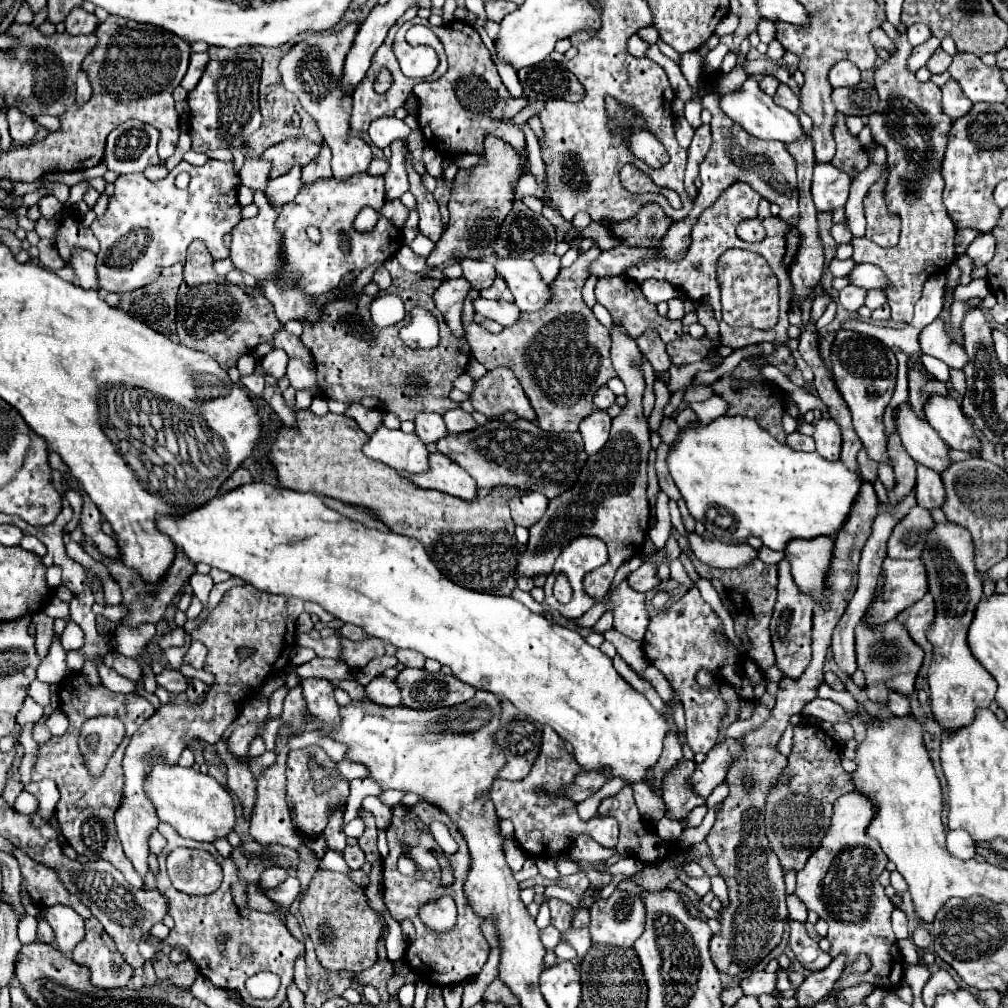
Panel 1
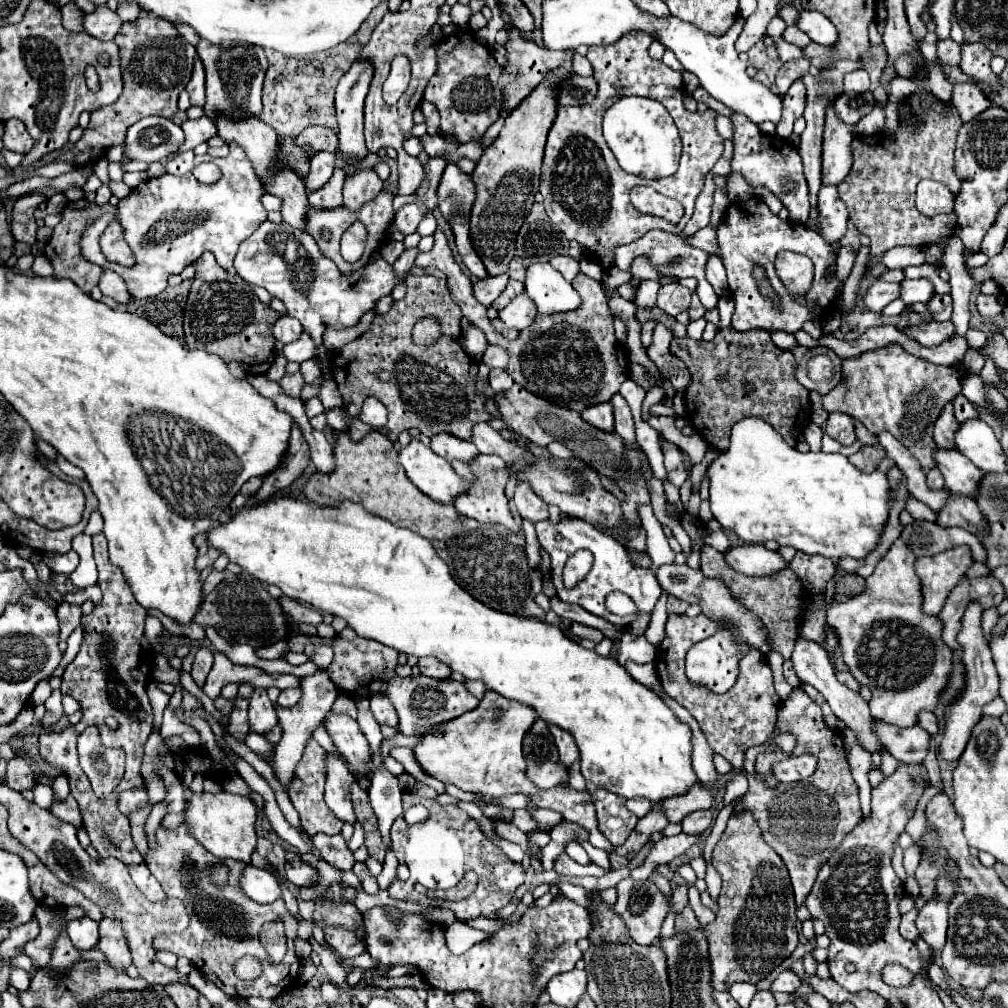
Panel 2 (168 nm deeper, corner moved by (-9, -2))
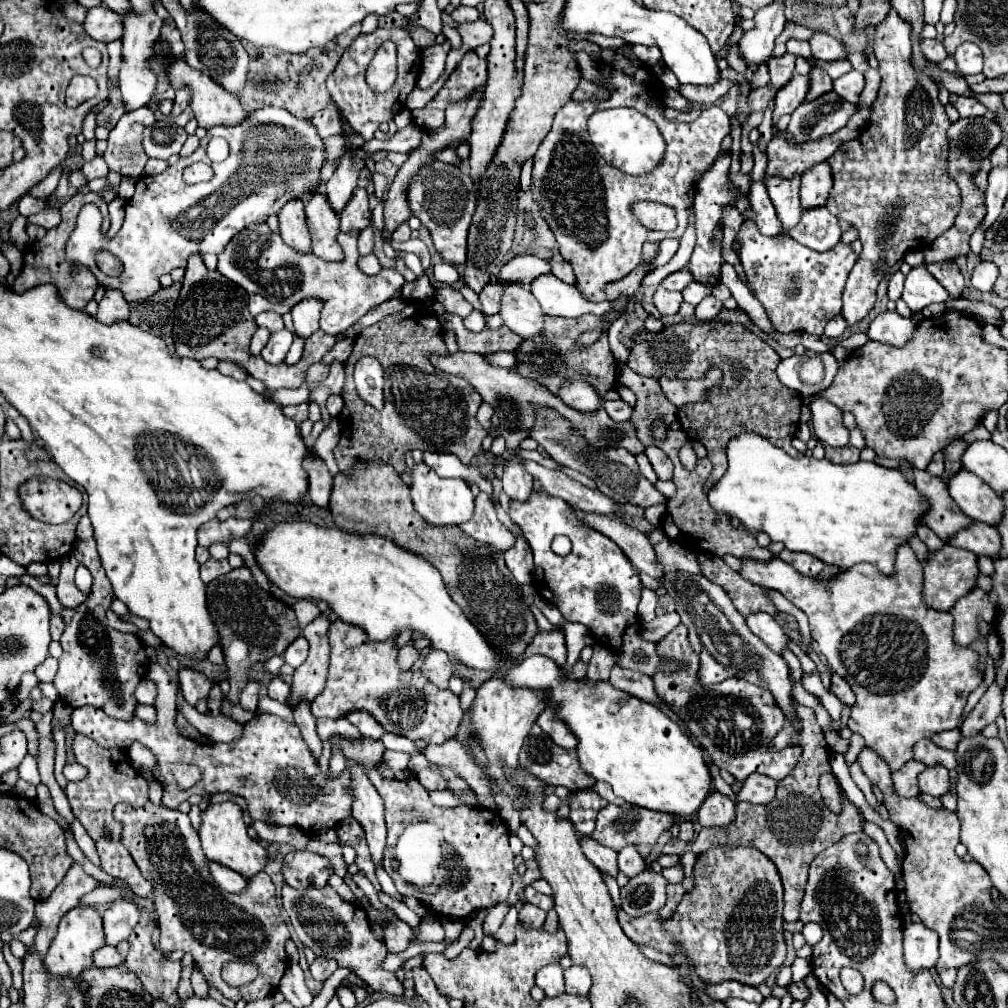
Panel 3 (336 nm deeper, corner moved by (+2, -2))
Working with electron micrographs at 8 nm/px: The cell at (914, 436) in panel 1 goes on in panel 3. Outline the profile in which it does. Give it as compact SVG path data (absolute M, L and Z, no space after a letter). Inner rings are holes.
M959 471L953 479L949 479L949 493L973 521L987 523L997 527L1005 505L999 493L995 493L983 479L969 471Z

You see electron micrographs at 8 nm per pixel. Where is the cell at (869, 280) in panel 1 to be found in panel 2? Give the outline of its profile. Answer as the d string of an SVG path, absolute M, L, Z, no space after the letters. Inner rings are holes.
M916 279L916 281L900 281L900 299L910 305L910 303L926 303L934 295L934 287L928 279Z

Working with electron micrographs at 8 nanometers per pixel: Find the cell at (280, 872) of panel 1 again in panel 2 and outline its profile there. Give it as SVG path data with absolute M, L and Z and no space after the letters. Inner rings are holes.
M300 859L292 861L292 863L286 863L284 871L286 871L286 879L296 883L298 887L306 887L306 885L316 883L316 869L310 867L308 863L300 861Z

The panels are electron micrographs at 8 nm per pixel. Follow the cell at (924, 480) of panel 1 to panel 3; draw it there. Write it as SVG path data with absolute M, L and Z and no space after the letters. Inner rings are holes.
M977 521L973 527L959 531L951 539L951 545L973 551L975 555L985 555L985 557L997 559L999 551L1001 551L1001 535L995 527Z

